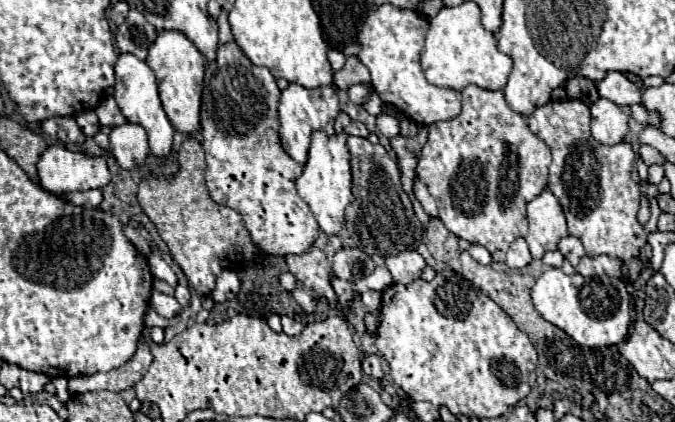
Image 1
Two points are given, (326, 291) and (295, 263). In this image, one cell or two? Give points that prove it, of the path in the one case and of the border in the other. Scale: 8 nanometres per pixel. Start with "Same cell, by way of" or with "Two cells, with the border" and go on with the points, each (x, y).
Same cell, by way of (311, 277)

